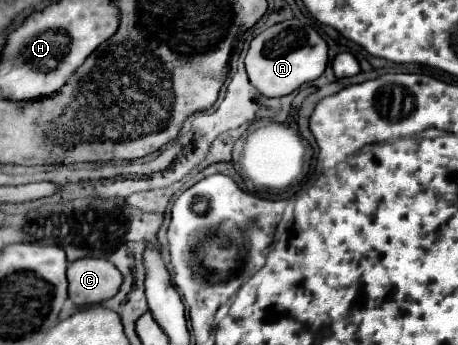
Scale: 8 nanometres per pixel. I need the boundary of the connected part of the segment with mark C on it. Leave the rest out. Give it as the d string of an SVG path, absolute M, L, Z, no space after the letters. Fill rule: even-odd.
M77 259L67 269L69 297L75 305L95 305L119 291L121 273L107 259Z

